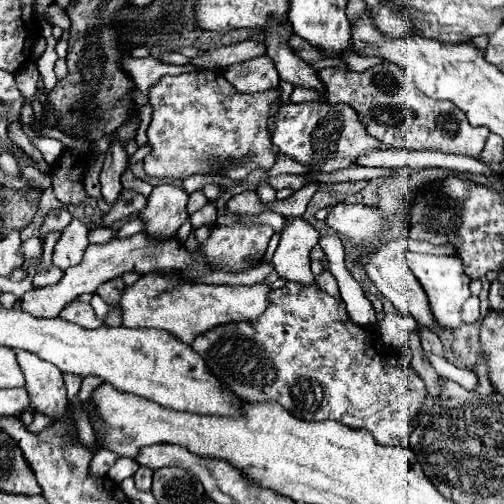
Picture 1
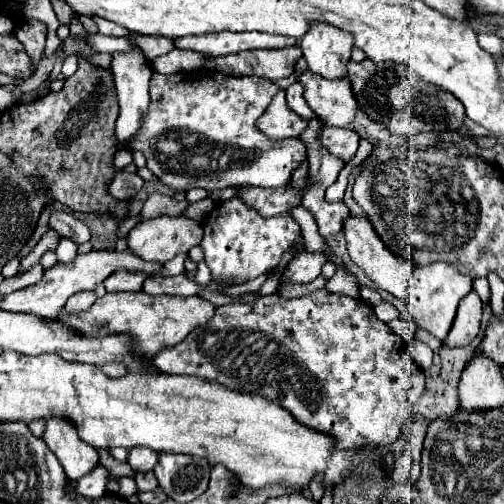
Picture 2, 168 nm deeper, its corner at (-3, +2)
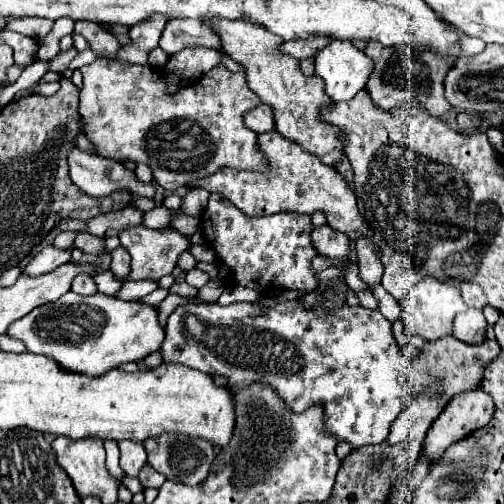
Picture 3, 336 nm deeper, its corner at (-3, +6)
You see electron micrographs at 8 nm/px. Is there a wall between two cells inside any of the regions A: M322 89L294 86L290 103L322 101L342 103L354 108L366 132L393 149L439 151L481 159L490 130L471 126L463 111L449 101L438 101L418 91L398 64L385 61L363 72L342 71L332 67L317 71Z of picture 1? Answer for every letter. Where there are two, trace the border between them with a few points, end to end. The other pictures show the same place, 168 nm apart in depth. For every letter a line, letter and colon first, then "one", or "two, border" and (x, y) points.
A: one

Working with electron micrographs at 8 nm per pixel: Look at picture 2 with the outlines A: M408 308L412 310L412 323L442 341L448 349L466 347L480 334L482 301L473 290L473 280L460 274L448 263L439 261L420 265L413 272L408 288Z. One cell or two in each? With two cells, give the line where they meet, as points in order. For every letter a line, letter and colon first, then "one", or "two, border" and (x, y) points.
A: two, border (472, 290), (457, 305), (451, 327), (442, 341)

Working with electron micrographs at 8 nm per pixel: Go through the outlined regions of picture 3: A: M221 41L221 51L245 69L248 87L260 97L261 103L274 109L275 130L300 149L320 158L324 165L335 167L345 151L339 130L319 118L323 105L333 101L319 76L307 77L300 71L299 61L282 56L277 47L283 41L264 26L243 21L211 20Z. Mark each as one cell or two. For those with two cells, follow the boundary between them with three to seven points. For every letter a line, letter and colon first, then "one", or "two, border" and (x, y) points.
A: one

